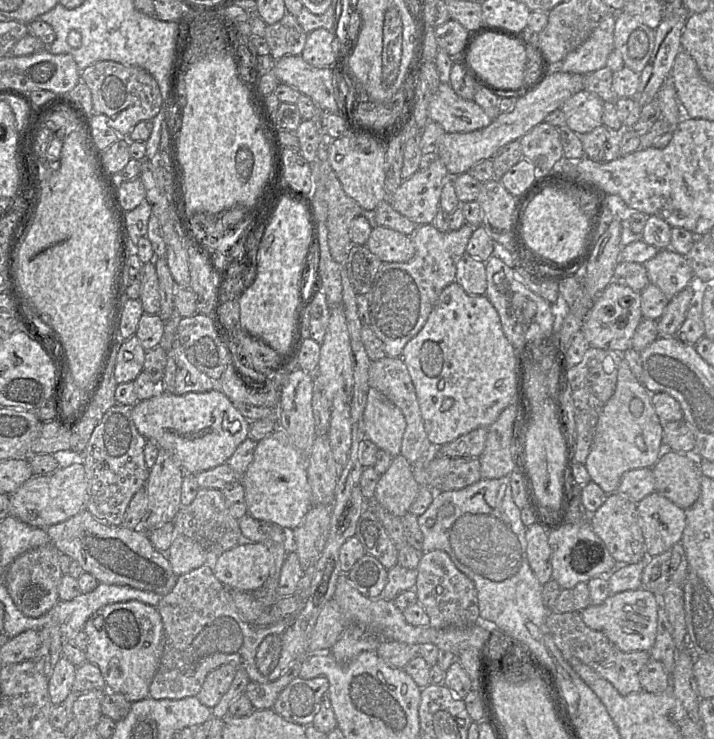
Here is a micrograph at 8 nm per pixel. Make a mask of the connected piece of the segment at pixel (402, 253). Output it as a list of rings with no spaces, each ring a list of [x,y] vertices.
[[[387,227],[373,228],[365,244],[382,262],[408,262],[415,255],[411,238]]]

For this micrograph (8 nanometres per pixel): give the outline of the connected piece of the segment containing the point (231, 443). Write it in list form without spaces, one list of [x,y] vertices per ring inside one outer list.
[[[217,387],[207,392],[190,392],[175,395],[159,390],[151,398],[138,401],[131,407],[131,418],[138,432],[148,441],[154,441],[160,449],[173,453],[185,473],[197,474],[223,465],[236,448],[248,438],[250,421],[235,407],[233,402]]]

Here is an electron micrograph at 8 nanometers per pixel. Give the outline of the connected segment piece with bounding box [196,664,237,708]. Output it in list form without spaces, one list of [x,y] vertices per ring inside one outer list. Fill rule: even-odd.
[[[223,664],[212,670],[196,695],[199,701],[209,708],[216,706],[230,688],[236,672],[237,666],[232,664]]]

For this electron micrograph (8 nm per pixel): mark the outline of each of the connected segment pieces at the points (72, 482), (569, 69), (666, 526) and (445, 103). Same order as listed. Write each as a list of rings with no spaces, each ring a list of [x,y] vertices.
[[[83,463],[60,467],[49,475],[32,476],[9,494],[9,515],[35,527],[47,527],[63,522],[86,509],[88,483]]]
[[[614,15],[603,17],[581,46],[570,52],[556,67],[549,64],[548,73],[557,68],[562,72],[585,75],[605,68],[609,55],[615,50],[615,19]]]
[[[654,491],[637,503],[639,524],[648,557],[659,555],[681,541],[685,509]]]
[[[441,82],[432,94],[428,113],[429,121],[441,125],[446,133],[472,132],[493,120],[474,100],[459,97],[449,83]]]

